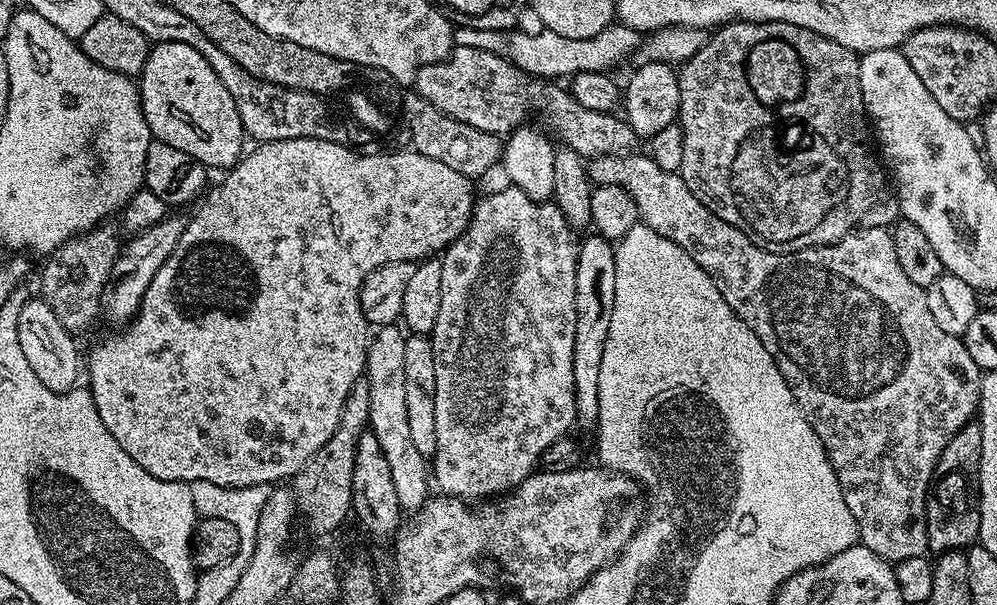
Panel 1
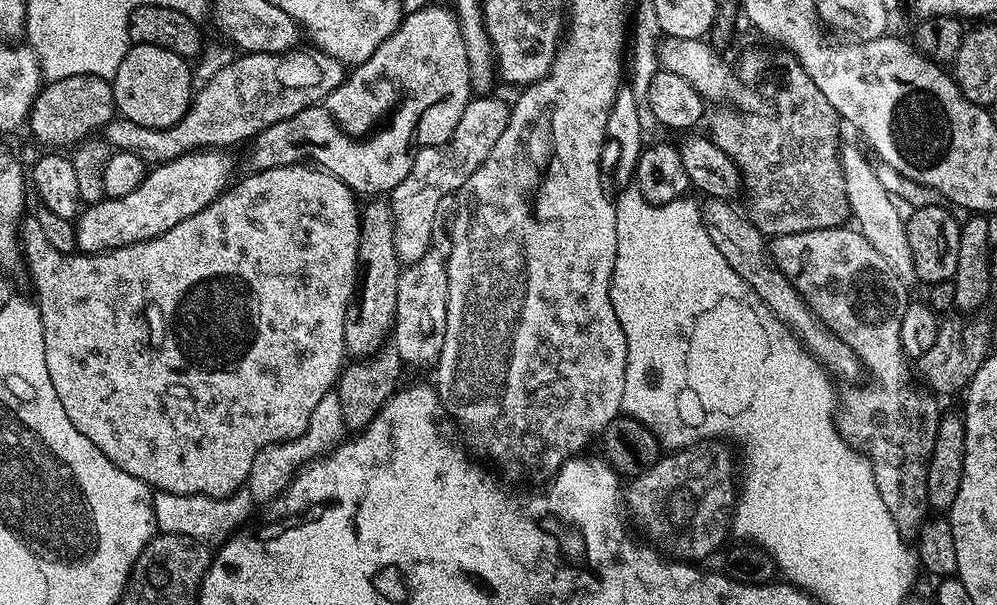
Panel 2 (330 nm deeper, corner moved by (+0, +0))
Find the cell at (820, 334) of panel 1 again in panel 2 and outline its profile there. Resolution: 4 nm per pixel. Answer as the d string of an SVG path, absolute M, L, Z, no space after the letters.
M852 226L819 228L802 234L771 237L770 260L794 286L794 290L798 290L798 294L808 303L810 310L814 310L816 317L835 336L842 338L842 342L846 342L846 346L850 346L850 350L854 350L859 358L866 379L859 386L845 387L848 389L839 393L836 428L840 437L857 448L870 462L874 470L874 482L878 482L878 494L882 502L886 502L886 510L890 510L894 526L898 526L904 537L915 537L930 512L928 463L934 450L934 438L938 434L942 409L939 404L941 401L931 391L912 385L912 376L908 373L910 360L902 350L900 331L910 297L900 285L903 284L901 277L888 267L886 258L882 258L882 254L874 250L868 239Z

